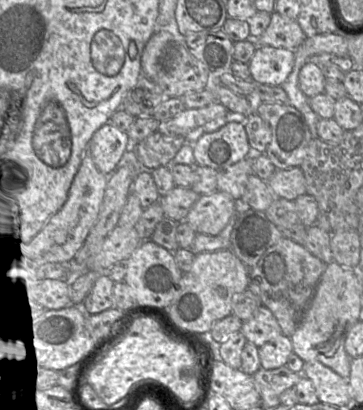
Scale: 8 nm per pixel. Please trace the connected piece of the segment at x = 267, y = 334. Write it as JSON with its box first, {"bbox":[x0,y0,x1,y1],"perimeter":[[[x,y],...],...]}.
{"bbox":[241,305,282,348],"perimeter":[[[262,305],[248,320],[243,321],[241,332],[247,342],[258,348],[282,335],[281,328],[273,313]]]}

